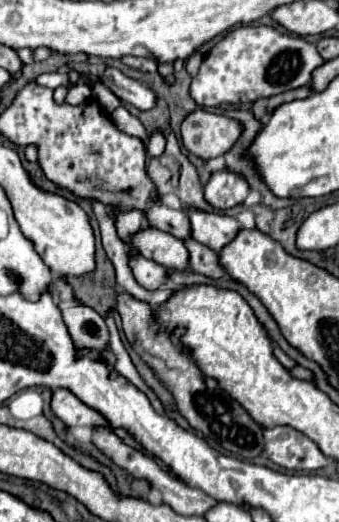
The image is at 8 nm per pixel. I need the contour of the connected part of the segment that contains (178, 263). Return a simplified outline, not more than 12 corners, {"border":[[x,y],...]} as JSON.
{"border":[[147,228],[131,244],[167,270],[187,270],[187,248]]}

